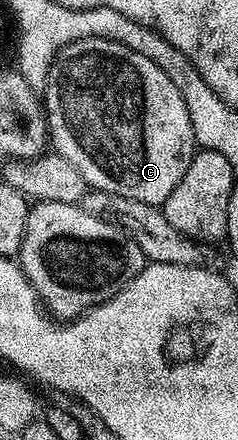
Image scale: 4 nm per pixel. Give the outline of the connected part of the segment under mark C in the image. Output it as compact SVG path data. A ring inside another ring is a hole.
M81 40L72 42L67 48L62 49L54 59L54 65L50 67L44 93L44 111L48 140L53 151L57 155L63 156L68 162L72 162L72 166L76 166L76 170L80 170L80 174L86 179L87 185L100 192L120 194L124 198L136 198L136 202L148 202L160 206L168 198L168 194L172 194L172 190L176 190L180 178L184 178L188 166L196 155L192 118L188 118L188 106L184 102L180 90L176 90L172 78L168 78L168 74L164 74L164 70L160 70L160 66L156 66L156 62L144 58L144 54L136 54L136 50L128 50L128 46L120 46L116 42Z

